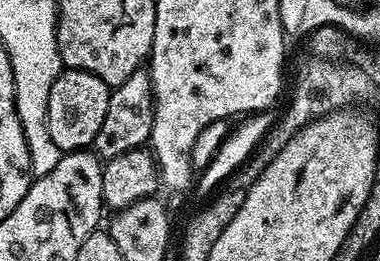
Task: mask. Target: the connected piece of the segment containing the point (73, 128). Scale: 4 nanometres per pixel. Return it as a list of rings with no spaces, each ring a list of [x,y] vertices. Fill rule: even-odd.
[[[66,68],[52,82],[52,90],[48,94],[48,134],[52,134],[52,142],[56,142],[59,153],[77,152],[91,147],[100,130],[104,126],[104,114],[108,114],[111,87],[100,77],[79,68]]]

